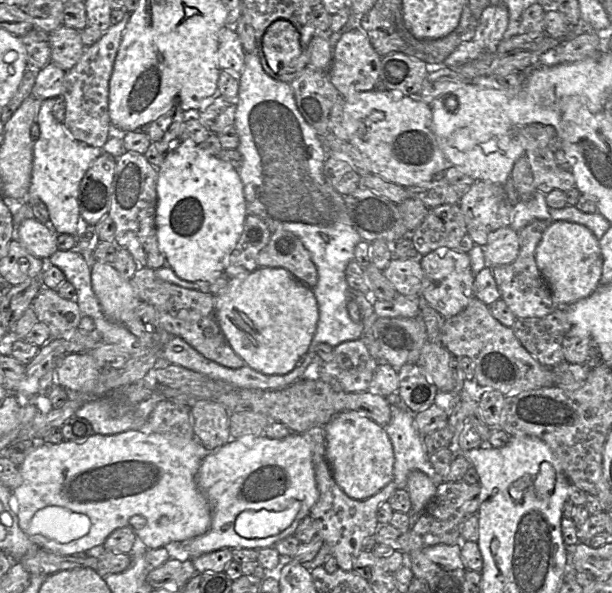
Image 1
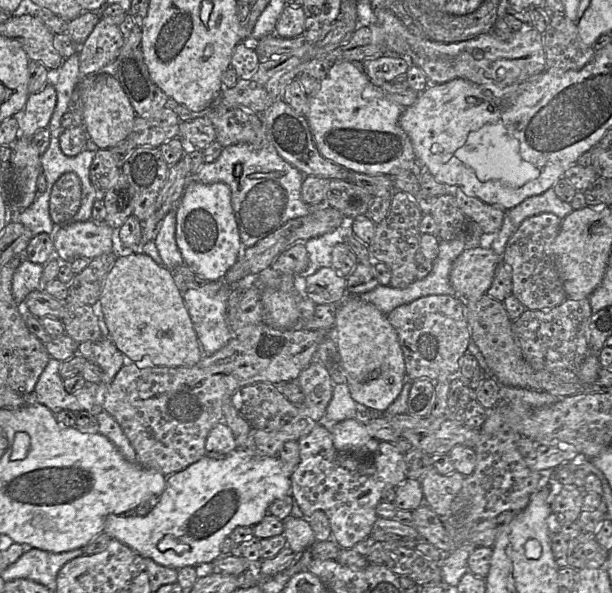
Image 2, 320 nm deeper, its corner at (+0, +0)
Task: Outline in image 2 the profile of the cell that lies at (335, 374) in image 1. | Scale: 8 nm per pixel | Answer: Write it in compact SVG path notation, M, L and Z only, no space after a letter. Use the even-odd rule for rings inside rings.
M313 360L300 374L298 385L305 395L301 405L294 405L270 383L254 383L237 390L231 397L238 414L253 430L253 438L260 455L279 457L287 441L296 441L311 432L318 424L332 398L334 383L330 371L320 362Z

